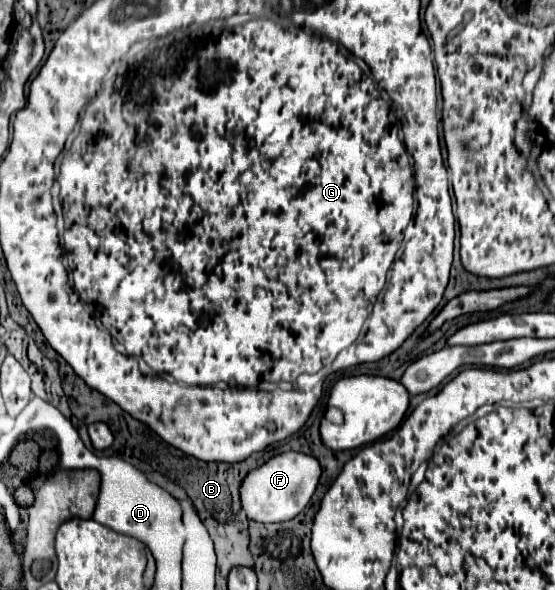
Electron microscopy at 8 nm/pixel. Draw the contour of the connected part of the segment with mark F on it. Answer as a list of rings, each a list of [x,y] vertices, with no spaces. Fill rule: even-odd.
[[[282,452],[244,476],[244,480],[240,482],[240,504],[248,520],[254,522],[272,524],[292,520],[310,502],[320,474],[322,468],[314,456],[302,452]]]

